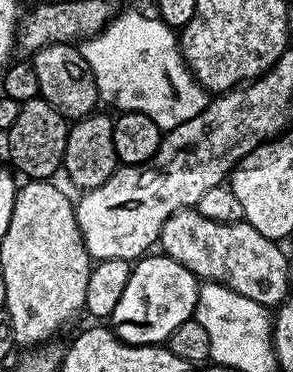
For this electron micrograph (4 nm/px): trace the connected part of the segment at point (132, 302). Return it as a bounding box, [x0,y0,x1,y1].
[110,255,200,345]

